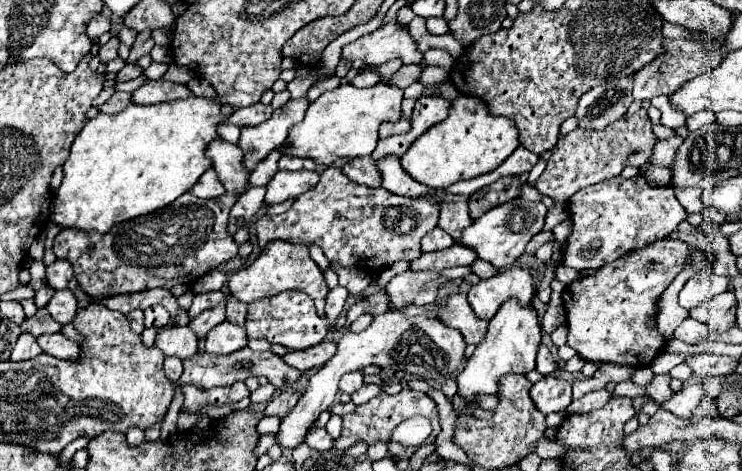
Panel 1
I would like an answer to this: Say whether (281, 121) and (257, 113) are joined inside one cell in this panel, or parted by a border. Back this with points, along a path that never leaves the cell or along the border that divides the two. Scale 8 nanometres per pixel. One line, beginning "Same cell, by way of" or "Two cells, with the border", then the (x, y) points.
Two cells, with the border (241, 128), (261, 126), (265, 121), (268, 121), (272, 117), (274, 109)

